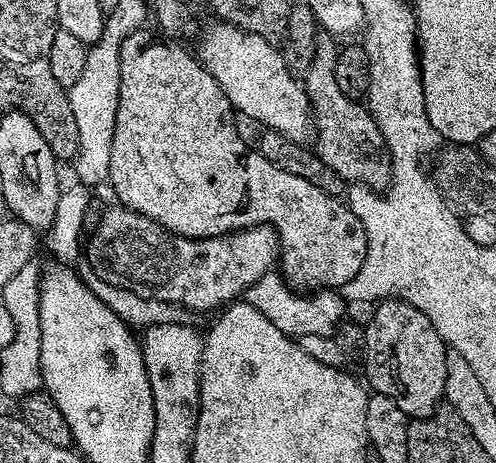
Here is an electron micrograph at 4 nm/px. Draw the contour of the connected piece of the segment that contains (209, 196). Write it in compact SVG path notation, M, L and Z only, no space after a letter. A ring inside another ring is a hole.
M143 26L138 28L132 34L128 34L128 38L124 38L124 42L120 48L120 102L116 106L116 130L112 134L112 166L110 167L110 178L108 181L109 187L114 187L114 196L119 205L123 208L130 208L136 214L144 214L148 218L152 218L152 222L156 222L160 226L164 226L169 232L175 232L181 236L187 236L188 238L208 238L209 236L225 236L227 232L239 232L242 228L257 228L260 224L268 224L271 228L274 229L278 234L278 243L279 245L286 246L290 244L298 235L301 234L302 228L334 228L338 224L338 248L286 248L283 247L280 252L280 272L282 276L285 277L287 284L295 290L319 290L319 289L333 289L338 290L341 287L348 283L352 278L360 272L360 266L364 266L364 258L366 257L366 251L368 250L368 238L366 237L366 231L364 230L364 222L360 222L360 218L356 218L356 214L352 214L349 203L342 202L339 203L337 199L328 194L324 194L316 186L312 186L312 182L308 182L304 178L300 178L296 174L288 174L288 170L280 170L272 162L268 162L268 158L264 158L259 152L251 152L247 149L246 144L240 138L240 134L236 130L234 125L235 111L234 107L230 105L230 99L228 94L224 94L224 90L220 90L220 86L216 82L216 78L212 78L212 74L208 74L208 70L204 67L201 60L198 59L197 55L193 51L190 52L186 48L181 48L178 44L169 44L169 39L162 38L164 40L157 40L152 33L149 32L149 27Z

